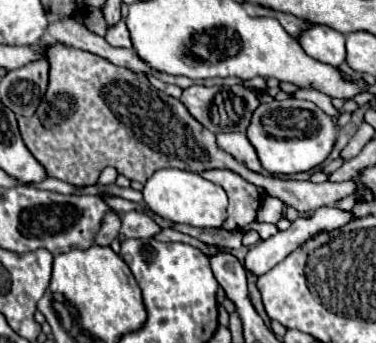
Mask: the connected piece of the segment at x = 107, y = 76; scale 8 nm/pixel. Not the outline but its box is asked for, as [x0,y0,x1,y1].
[18,41,358,213]

